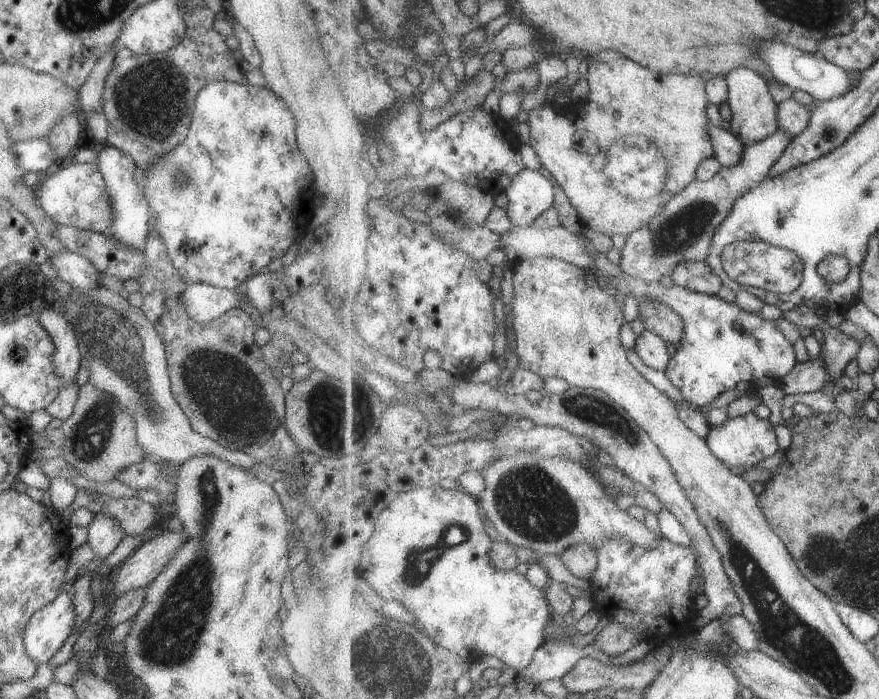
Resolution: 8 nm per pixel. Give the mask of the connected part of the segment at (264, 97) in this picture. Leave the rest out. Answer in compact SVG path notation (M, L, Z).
M214 81L208 84L206 88L200 90L198 98L196 98L196 106L192 110L192 122L190 123L190 130L188 136L182 144L178 144L172 152L164 154L162 158L158 158L148 170L146 176L143 176L143 171L140 170L137 175L140 176L142 192L144 198L150 206L152 212L152 221L156 232L160 234L160 238L164 240L164 246L168 250L170 262L176 268L176 272L182 276L182 280L186 284L206 283L217 286L218 288L236 289L242 282L246 282L248 277L251 277L254 272L259 272L262 268L267 267L272 260L283 258L289 248L296 243L298 238L313 224L318 223L316 214L312 214L310 218L310 210L312 210L312 172L306 156L298 150L296 146L296 120L294 114L288 110L286 102L282 98L278 98L268 86L259 87L252 84L236 84L228 81Z

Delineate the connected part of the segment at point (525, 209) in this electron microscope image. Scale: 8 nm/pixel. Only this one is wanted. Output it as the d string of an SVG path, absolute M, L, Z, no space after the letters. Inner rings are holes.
M522 170L507 191L510 197L510 218L515 226L532 226L544 212L556 202L554 179L544 176L539 170Z

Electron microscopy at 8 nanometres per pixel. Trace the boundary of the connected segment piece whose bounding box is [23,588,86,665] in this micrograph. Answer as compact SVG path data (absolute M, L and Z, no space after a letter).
M69 588L62 591L52 604L35 612L23 634L26 656L36 664L46 664L60 650L66 638L78 630L84 632L86 622L76 624L72 593Z

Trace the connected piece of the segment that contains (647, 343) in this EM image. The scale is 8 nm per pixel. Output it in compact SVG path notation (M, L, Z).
M646 328L639 336L635 350L647 366L654 370L666 372L673 360L666 343L662 336L658 336L658 334Z

